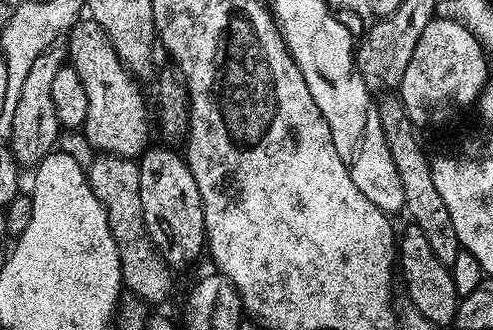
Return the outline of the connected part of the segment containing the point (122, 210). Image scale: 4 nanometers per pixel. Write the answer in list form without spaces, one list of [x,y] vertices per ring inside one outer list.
[[[96,154],[86,168],[87,181],[91,184],[97,201],[107,214],[109,229],[121,257],[123,285],[148,305],[163,303],[171,295],[172,268],[168,267],[161,253],[153,245],[145,229],[145,217],[141,209],[141,177],[135,159],[122,159],[120,155]]]

